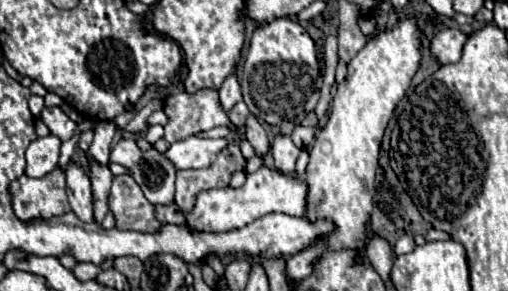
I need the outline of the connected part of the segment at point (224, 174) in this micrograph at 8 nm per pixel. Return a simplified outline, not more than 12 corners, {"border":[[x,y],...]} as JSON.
{"border":[[237,144],[201,170],[177,172],[175,204],[189,212],[199,190],[229,186],[245,170]]}

